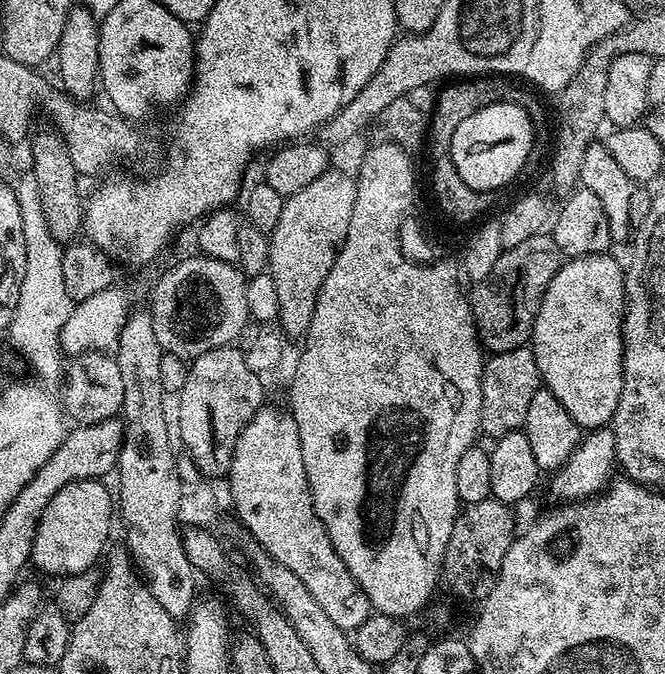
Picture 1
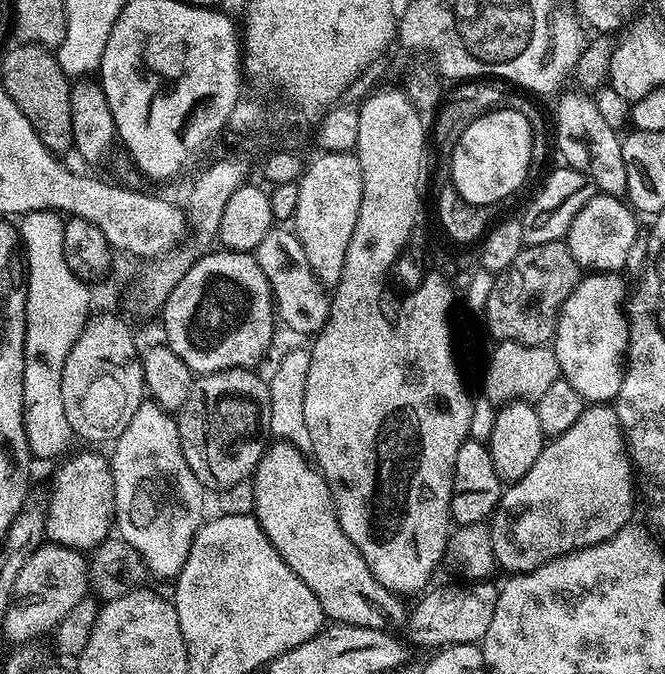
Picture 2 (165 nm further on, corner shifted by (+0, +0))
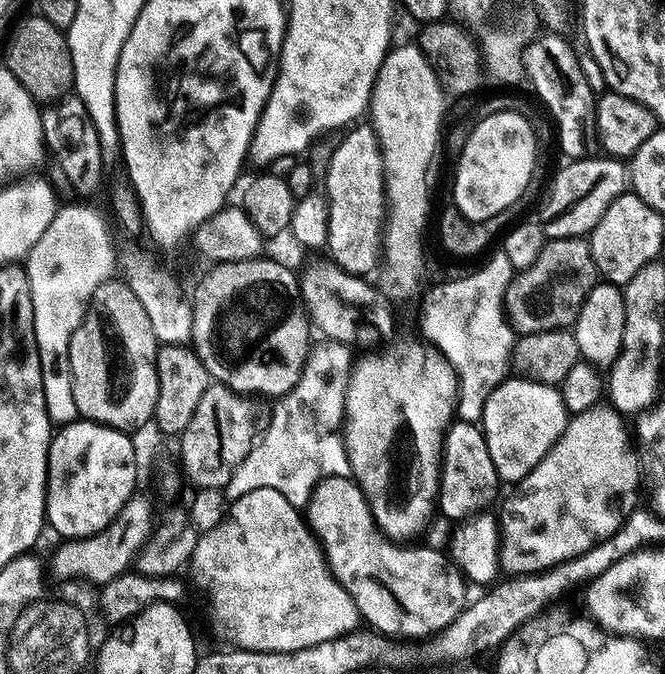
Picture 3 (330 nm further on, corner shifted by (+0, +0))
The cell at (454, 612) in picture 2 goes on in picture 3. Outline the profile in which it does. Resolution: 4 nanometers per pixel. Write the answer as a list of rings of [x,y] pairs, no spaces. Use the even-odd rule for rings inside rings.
[[[604,402],[585,412],[575,413],[569,419],[563,438],[534,470],[530,470],[530,474],[526,474],[526,478],[518,481],[516,493],[498,514],[500,564],[505,573],[515,576],[542,572],[582,555],[622,527],[624,519],[637,507],[636,495],[642,492],[640,458],[630,439],[629,429],[628,432],[624,429],[624,420],[621,413]]]

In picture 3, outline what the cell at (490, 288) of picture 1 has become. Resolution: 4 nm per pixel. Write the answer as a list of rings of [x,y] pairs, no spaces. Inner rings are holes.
[[[579,236],[549,239],[532,265],[513,275],[506,297],[506,311],[517,333],[525,336],[559,328],[571,329],[582,310],[582,302],[586,302],[597,282],[596,263],[587,239]]]

